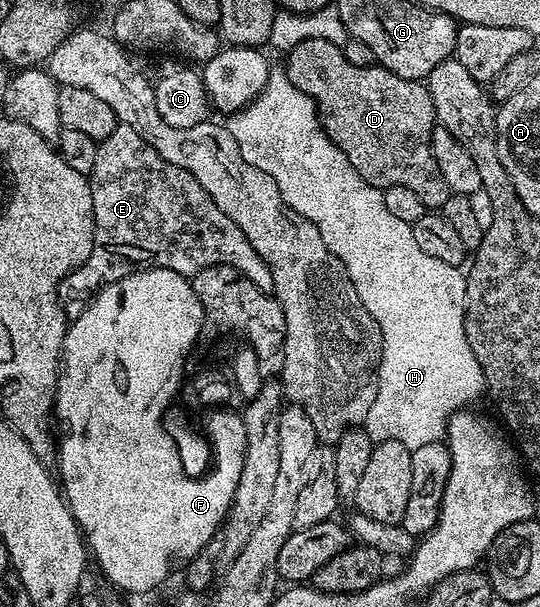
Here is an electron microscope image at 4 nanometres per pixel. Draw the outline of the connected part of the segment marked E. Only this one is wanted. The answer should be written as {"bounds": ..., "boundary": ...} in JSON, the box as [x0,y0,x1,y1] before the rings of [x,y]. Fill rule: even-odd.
{"bounds":[59,124,274,319],"boundary":[[[116,124],[113,135],[98,142],[97,163],[93,163],[90,175],[91,194],[93,195],[93,215],[95,216],[95,242],[89,259],[80,269],[74,269],[64,281],[59,284],[59,296],[65,302],[65,312],[68,318],[74,319],[85,308],[85,296],[94,295],[105,285],[120,281],[125,275],[135,273],[139,269],[172,269],[190,278],[200,273],[210,265],[228,265],[236,269],[245,279],[252,281],[261,291],[274,294],[273,275],[269,275],[269,267],[257,251],[253,251],[253,243],[245,239],[241,227],[213,203],[213,199],[197,183],[189,171],[181,167],[173,167],[133,127]]]}

